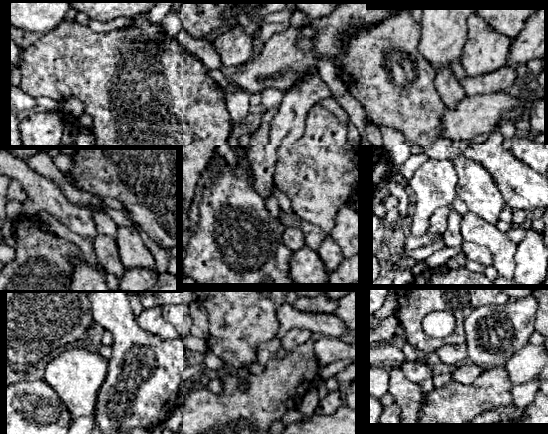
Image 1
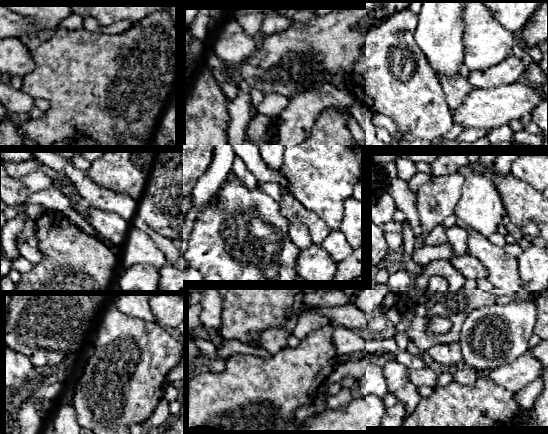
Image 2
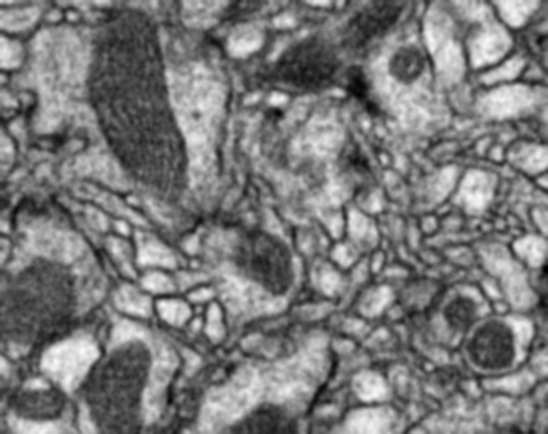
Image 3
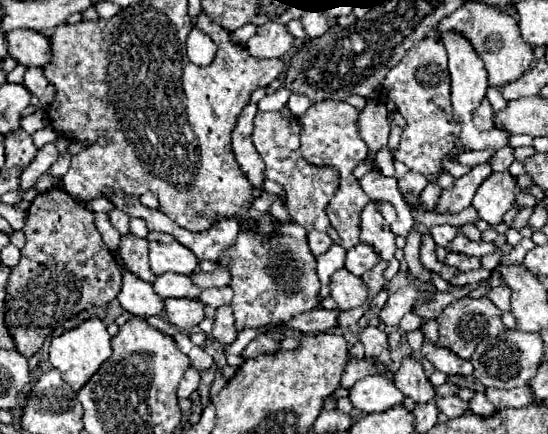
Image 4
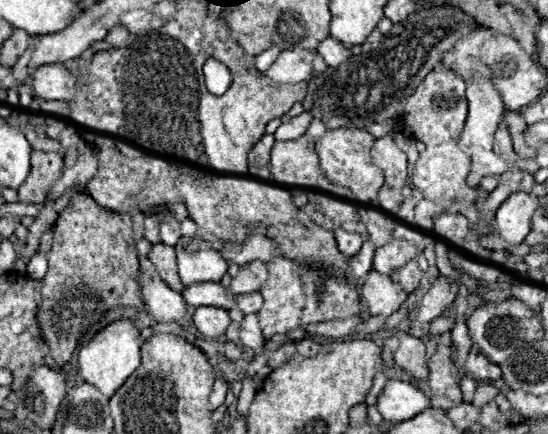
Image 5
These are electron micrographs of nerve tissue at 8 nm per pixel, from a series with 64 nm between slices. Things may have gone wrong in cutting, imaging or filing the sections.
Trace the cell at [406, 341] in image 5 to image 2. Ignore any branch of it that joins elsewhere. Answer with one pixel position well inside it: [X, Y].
[350, 318]

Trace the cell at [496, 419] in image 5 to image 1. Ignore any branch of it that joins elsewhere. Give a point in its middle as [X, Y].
[418, 372]

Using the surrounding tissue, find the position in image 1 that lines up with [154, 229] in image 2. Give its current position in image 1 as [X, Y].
[152, 233]

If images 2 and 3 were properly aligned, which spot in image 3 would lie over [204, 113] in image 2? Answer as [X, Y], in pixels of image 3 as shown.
[206, 111]

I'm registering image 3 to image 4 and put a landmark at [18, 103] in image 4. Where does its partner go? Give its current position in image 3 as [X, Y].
[0, 108]

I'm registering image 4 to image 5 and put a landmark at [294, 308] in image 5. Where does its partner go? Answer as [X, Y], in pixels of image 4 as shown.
[265, 302]

